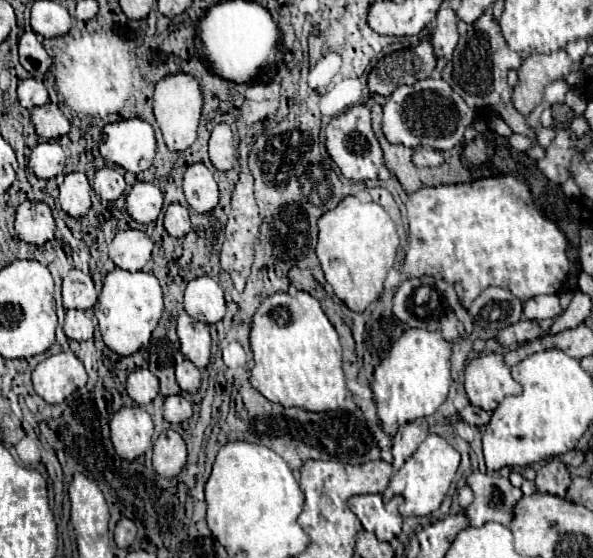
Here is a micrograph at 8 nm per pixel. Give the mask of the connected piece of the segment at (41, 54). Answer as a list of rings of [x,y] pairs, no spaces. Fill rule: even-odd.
[[[26,30],[20,38],[20,64],[36,78],[44,76],[52,66],[52,58],[32,30]]]

